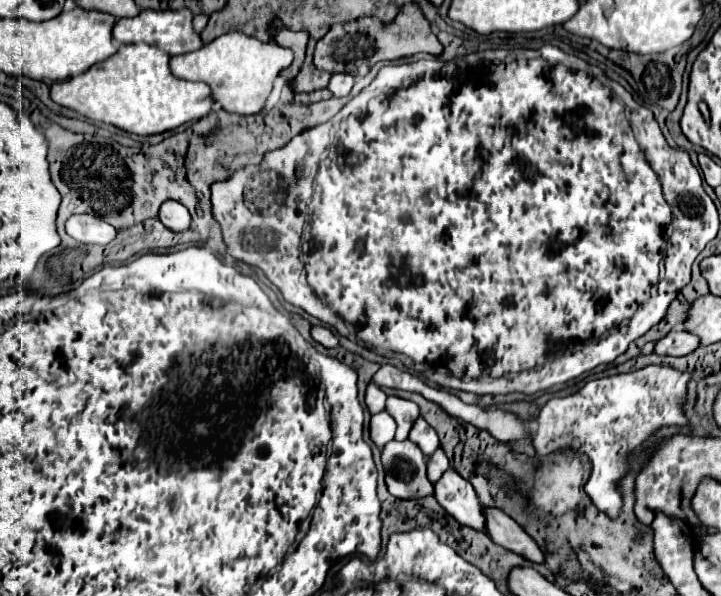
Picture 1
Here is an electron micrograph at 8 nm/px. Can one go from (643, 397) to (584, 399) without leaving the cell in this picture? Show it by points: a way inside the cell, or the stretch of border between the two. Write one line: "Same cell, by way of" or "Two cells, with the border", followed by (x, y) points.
Same cell, by way of (641, 395), (589, 425)

